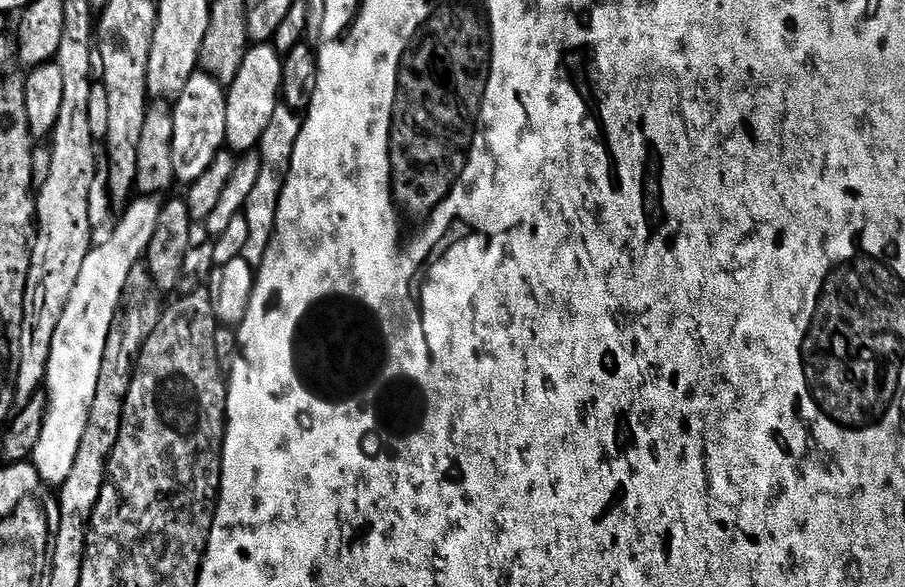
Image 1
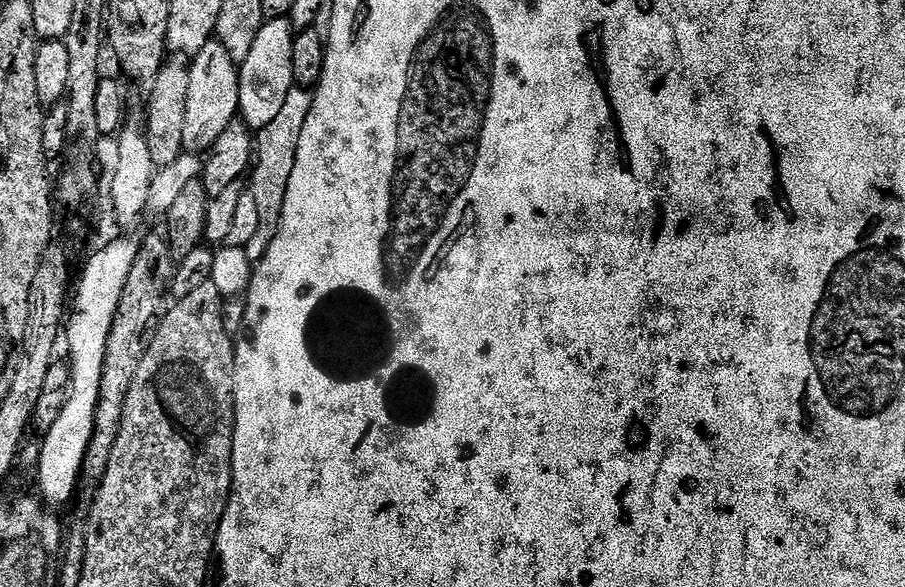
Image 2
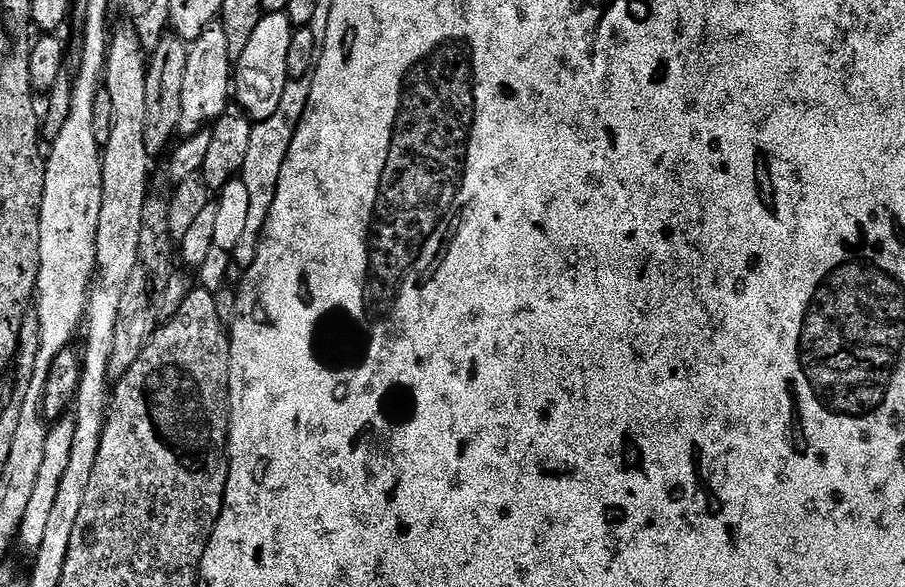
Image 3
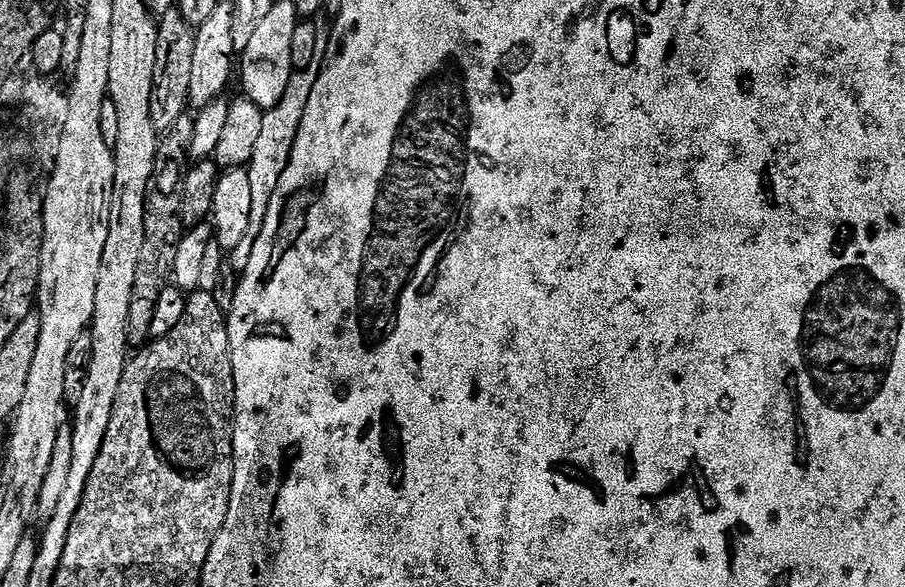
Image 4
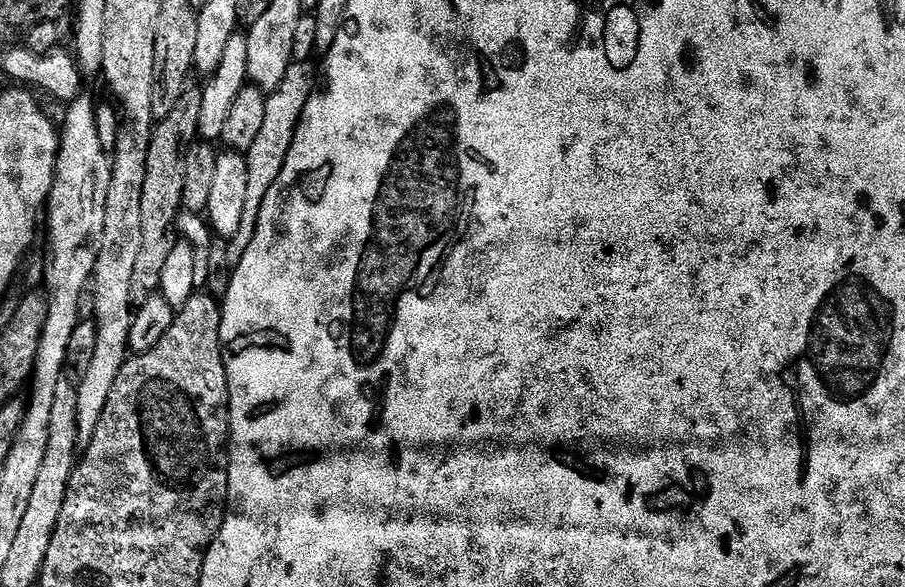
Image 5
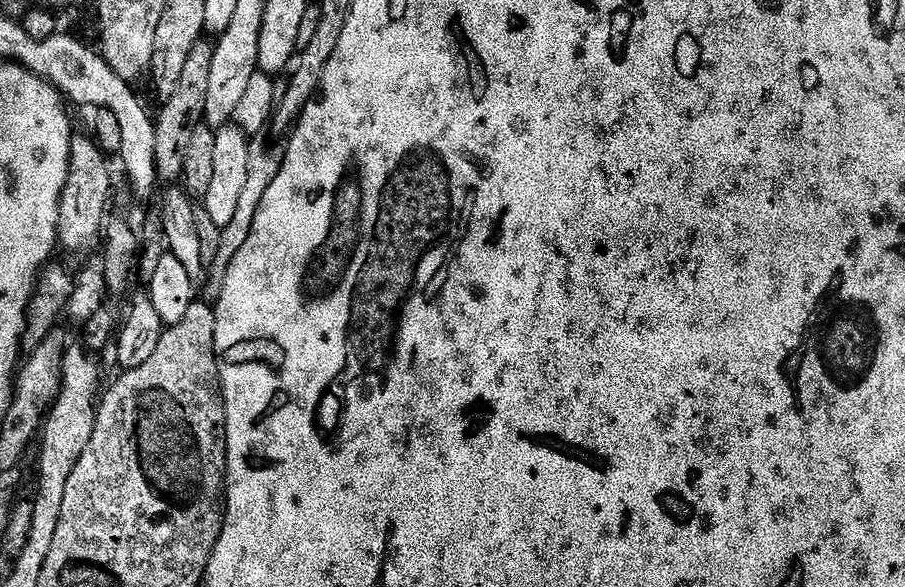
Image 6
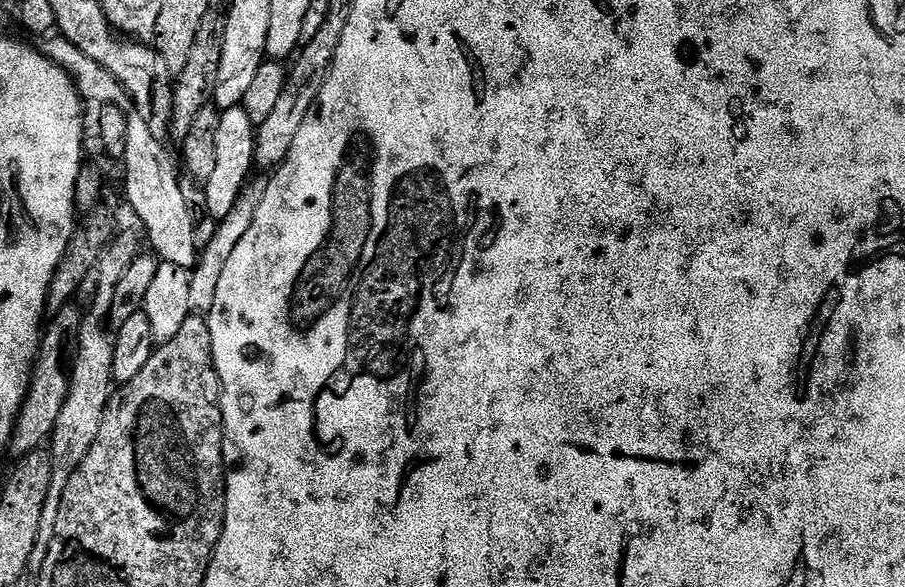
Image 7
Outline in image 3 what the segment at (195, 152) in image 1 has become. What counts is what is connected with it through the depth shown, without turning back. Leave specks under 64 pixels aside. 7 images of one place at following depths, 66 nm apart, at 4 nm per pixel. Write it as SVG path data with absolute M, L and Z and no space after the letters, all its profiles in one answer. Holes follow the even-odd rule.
M217 22L202 30L200 37L191 41L186 58L186 75L182 81L182 118L179 131L185 137L207 129L230 106L234 92L234 58L226 43L224 25Z

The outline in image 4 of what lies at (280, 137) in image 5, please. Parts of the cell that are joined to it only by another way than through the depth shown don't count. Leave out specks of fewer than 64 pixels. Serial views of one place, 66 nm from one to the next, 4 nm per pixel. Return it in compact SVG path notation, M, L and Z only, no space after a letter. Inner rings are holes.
M324 16L317 17L315 30L317 31L317 45L313 60L305 68L295 69L292 72L289 84L286 85L286 94L282 94L282 102L278 102L278 106L265 111L262 118L262 131L254 146L254 154L250 154L250 162L247 166L251 191L250 230L246 230L244 239L244 244L248 246L252 245L262 230L262 222L266 218L270 198L274 198L274 190L278 190L278 181L282 179L282 170L286 170L290 162L290 154L294 150L294 140L297 138L298 127L306 112L306 104L310 100L310 93L318 80L318 74L321 72L321 66L328 53L331 36L329 19Z

